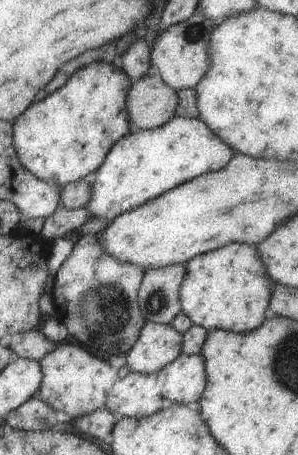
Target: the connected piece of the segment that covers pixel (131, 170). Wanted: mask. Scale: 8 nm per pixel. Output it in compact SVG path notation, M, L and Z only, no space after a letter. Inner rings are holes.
M175 115L172 120L160 128L147 131L133 129L129 135L117 140L117 144L114 144L109 154L105 156L105 162L101 164L101 168L93 173L93 188L91 188L89 200L84 208L95 218L112 221L121 213L130 211L188 180L225 168L235 153L233 148L225 144L203 120L198 118Z

